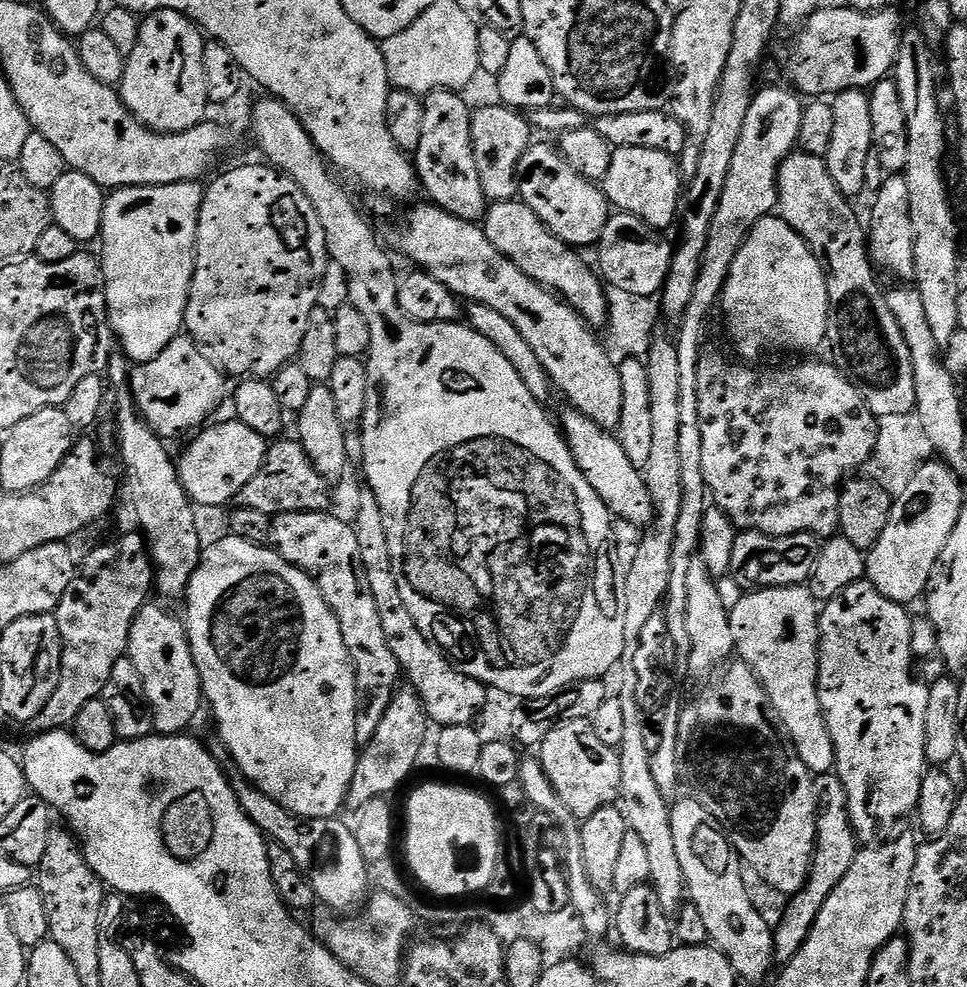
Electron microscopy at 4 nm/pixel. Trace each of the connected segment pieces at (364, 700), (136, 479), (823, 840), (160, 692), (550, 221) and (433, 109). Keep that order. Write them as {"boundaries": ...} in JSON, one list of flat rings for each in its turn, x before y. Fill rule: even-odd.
{"boundaries":[[[328,510,287,512,275,517,271,543,281,558,316,581,322,598,338,618,346,650,356,671,356,743,363,746,374,738,374,730,378,730,378,722,382,722,382,714,386,714,394,698,402,673,398,658,394,658,382,631,378,606,374,603,370,581,366,579,366,566,362,566,362,553,358,551,356,529,349,521,347,524,330,513]],[[114,354,108,359,106,380,109,385,120,388,116,392,116,420,120,425,116,428,116,436,120,439,120,456,124,459,124,476,122,484,128,487,128,496,132,499,132,508,136,511,136,520,139,531,142,533,147,545,148,554,152,557,154,567,154,588,157,593,164,596,183,597,188,591,188,583,194,570,200,565,202,547,199,542,197,527,194,524,194,505,186,494,180,481,180,470,174,456,168,453,165,441,153,428,145,422,136,407,135,399,129,391,130,364,123,355]],[[820,774,815,777,814,787,818,793,818,811,816,813,816,853,812,855,812,869,802,890,787,901,784,913,780,916,780,925,774,928,772,942,776,951,774,960,777,965,790,963,794,954,802,950,814,922,818,918,818,910,826,906,826,898,834,894,834,886,846,878,846,870,854,862,858,851,856,831,852,829,852,819,848,813,846,790,839,776]],[[149,602,142,606,142,610,134,618,130,626,130,638,128,639,127,659,134,662,138,674,142,674,146,686,146,698,152,707,154,729,161,736,178,736,189,731,192,719,202,708,202,693,200,691,200,675,198,666,192,657,192,647,188,641,188,630,183,619,180,620,168,608,160,604]],[[533,143,532,147,526,150,522,162,518,162,518,174,516,175,516,190,519,199,538,218,557,236,563,244,570,244,577,250,584,250,584,247,595,245,599,241,602,230,606,226,610,215,610,205,608,199,604,196,604,189,599,183,582,178,570,162,560,153,559,147,548,144]],[[432,92,423,97,422,142,414,153,414,167,421,189,428,191,427,199,443,212,463,220,480,222,490,207,478,178,478,162,474,162,474,146,470,142,470,122,473,109,460,92]]]}

